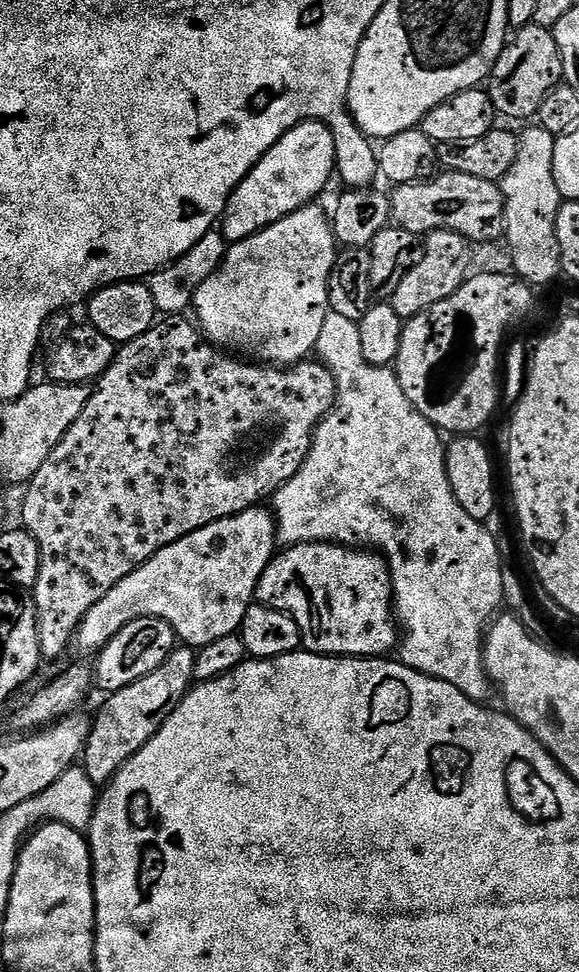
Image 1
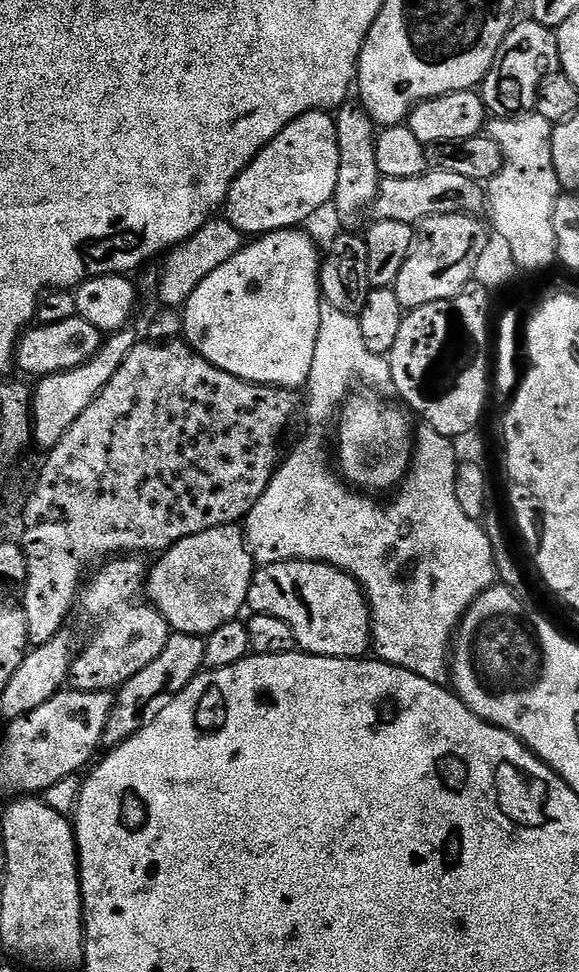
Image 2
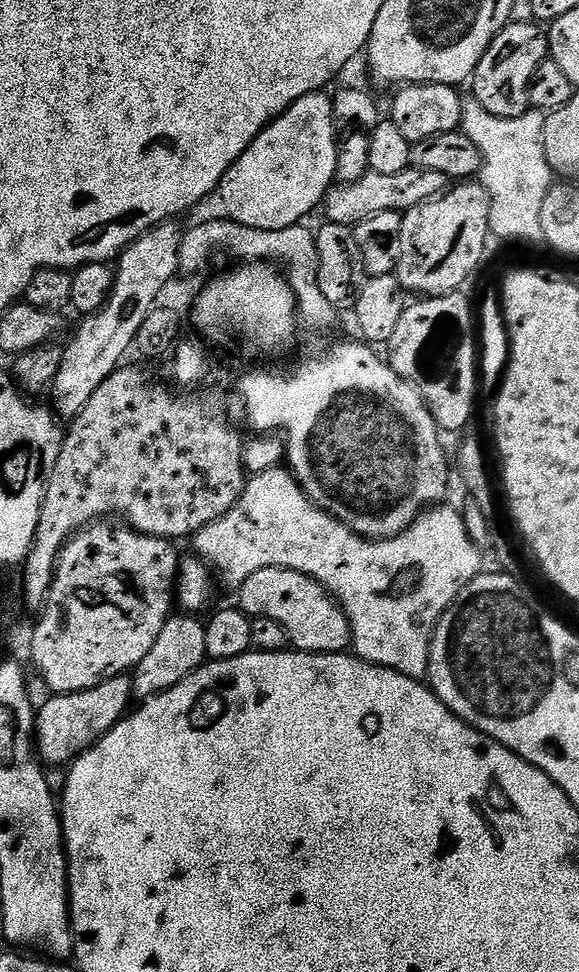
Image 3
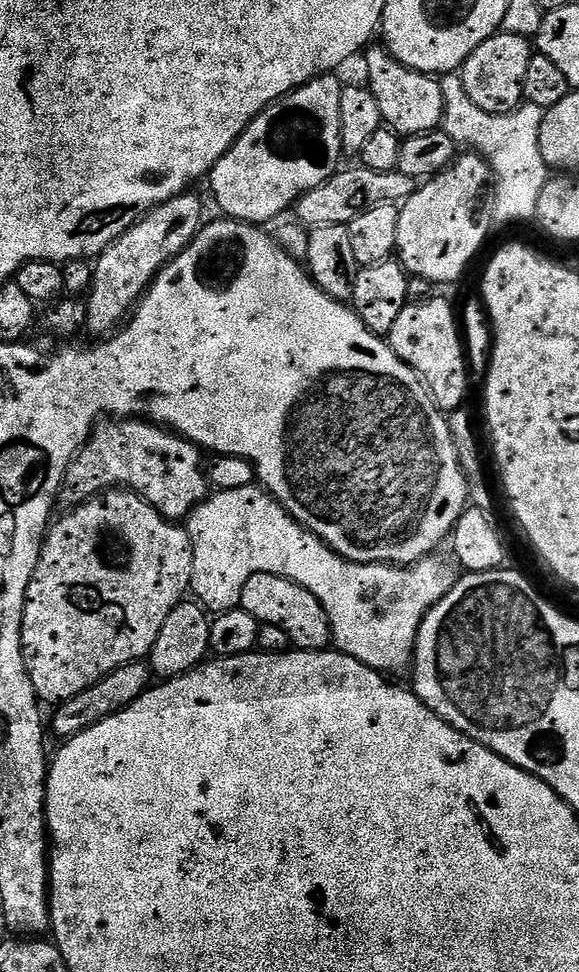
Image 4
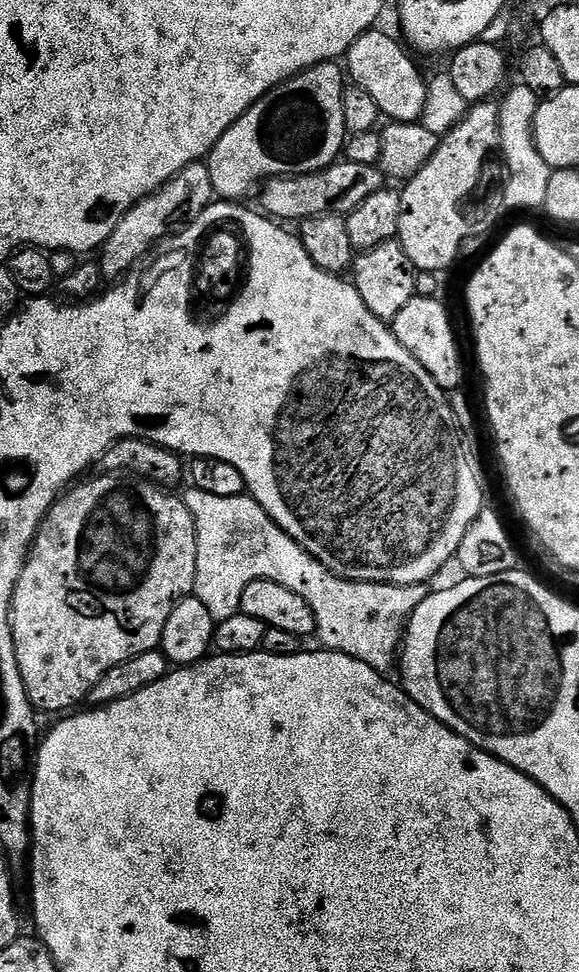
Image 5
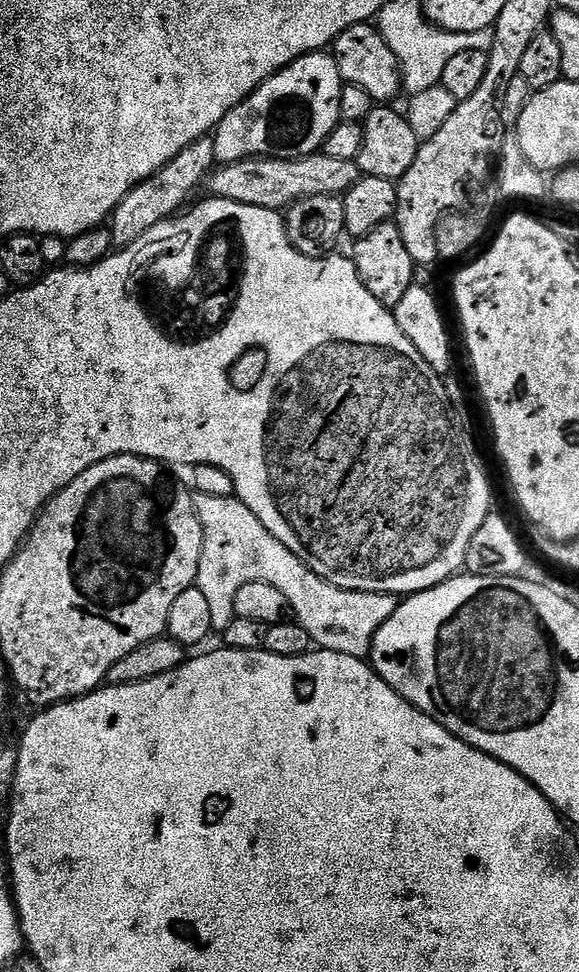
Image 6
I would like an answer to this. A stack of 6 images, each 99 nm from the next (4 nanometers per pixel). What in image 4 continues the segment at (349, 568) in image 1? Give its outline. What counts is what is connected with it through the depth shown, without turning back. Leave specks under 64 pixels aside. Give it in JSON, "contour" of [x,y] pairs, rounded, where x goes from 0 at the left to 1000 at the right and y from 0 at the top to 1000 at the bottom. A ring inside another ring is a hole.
{"contour":[[[439,591],[439,595],[432,595],[425,603],[418,603],[415,624],[451,642],[482,644],[484,647],[494,648],[513,668],[544,671],[565,668],[573,663],[573,644],[563,634],[563,628],[556,626],[556,619],[549,619],[549,615],[535,611],[535,607],[494,595],[473,591]]]}

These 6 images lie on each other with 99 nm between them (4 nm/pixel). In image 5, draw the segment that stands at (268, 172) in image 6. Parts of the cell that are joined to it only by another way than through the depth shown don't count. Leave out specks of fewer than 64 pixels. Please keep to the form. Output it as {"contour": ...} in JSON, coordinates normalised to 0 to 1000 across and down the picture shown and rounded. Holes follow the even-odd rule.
{"contour":[[[598,163],[547,177],[527,177],[516,181],[472,181],[447,194],[447,213],[465,223],[484,228],[516,228],[539,222],[599,220],[610,218],[639,200],[665,192],[667,182],[648,169],[608,169]]]}

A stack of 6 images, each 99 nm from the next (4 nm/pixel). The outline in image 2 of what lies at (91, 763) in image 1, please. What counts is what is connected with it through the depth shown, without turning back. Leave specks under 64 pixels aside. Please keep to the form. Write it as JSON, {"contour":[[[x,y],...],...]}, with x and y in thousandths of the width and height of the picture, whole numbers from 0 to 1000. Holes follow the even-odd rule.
{"contour":[[[297,650],[287,665],[280,665],[280,673],[273,673],[273,677],[259,681],[259,685],[238,689],[231,698],[225,698],[204,709],[193,721],[190,739],[183,743],[180,752],[178,769],[181,771],[192,772],[202,765],[218,763],[226,757],[238,755],[238,751],[266,743],[266,739],[273,739],[273,735],[287,730],[290,721],[306,716],[335,697],[345,694],[356,677],[352,659],[351,654]]]}

